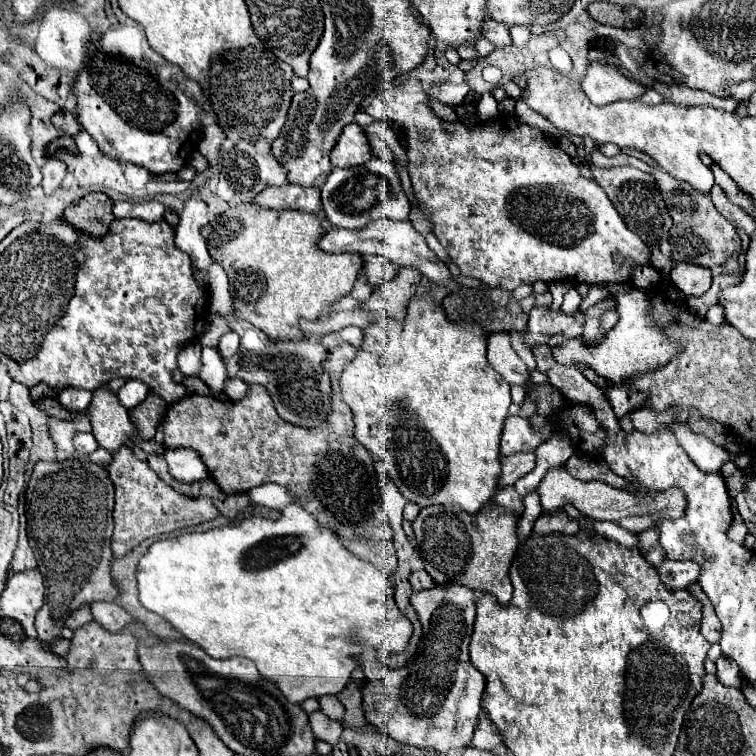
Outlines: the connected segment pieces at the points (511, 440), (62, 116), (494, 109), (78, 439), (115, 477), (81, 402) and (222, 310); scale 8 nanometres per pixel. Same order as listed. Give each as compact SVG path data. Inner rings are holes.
M509 416L503 426L501 436L501 454L517 454L517 452L531 452L537 446L547 442L545 436L541 436L529 420L521 416Z
M67 110L57 112L53 116L53 124L55 124L55 128L59 128L61 132L65 132L69 136L77 136L81 132L81 124L79 124L77 116L71 114L71 112L67 112Z
M493 94L481 96L481 120L491 120L499 114L499 104L495 102Z
M75 434L73 442L75 442L75 448L77 448L79 456L87 456L87 454L97 450L97 442L95 442L93 434Z
M123 446L105 468L109 480L115 484L115 508L113 508L115 532L111 542L113 556L123 556L125 552L139 546L147 538L169 534L177 528L197 526L201 522L219 516L219 510L213 506L211 498L189 498L177 494L171 486L163 484L145 462L135 458L129 446Z
M65 388L57 396L57 400L69 412L83 412L85 408L91 406L91 398L93 398L93 392L89 392L89 390L77 390L77 388Z
M213 262L209 268L209 292L211 292L211 304L215 314L225 316L227 312L231 312L233 302L229 296L229 282L227 282L227 274L223 272L223 268Z

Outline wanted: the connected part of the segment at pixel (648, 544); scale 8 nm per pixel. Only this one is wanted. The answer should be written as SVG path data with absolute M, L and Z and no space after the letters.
M651 528L645 530L643 534L639 534L639 552L641 552L643 556L647 556L647 552L653 550L653 548L659 544L657 540L659 540L659 534L657 534L655 530L651 530Z

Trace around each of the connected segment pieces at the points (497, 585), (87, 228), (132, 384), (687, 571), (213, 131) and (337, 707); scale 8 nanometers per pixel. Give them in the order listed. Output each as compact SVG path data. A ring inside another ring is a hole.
M493 504L485 506L475 516L465 514L455 506L427 506L413 522L415 538L419 538L419 554L427 574L435 584L461 584L471 590L493 594L501 606L507 606L513 596L509 566L517 550L517 516Z
M91 192L85 198L81 198L79 204L69 206L63 212L63 220L91 238L103 238L113 222L111 208L113 202L105 194Z
M127 380L127 382L119 388L117 398L119 398L119 402L129 410L131 406L135 408L139 402L143 402L145 396L147 396L147 392L149 392L149 388L147 388L143 382L139 382L139 380Z
M663 562L657 568L663 586L667 590L685 590L699 576L699 564L695 562Z
M217 124L203 128L203 138L199 142L199 152L209 160L209 164L217 162L217 152L221 150L221 144L225 140L223 130Z
M321 696L321 698L319 698L319 710L321 710L327 718L331 718L331 720L335 720L335 722L341 722L341 720L343 720L343 714L345 714L345 708L343 708L343 704L337 700L337 696Z

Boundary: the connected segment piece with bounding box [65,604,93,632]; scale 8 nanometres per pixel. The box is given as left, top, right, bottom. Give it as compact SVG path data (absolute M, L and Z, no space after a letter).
M87 604L85 606L81 606L77 612L73 612L69 618L67 618L67 622L65 622L65 626L67 628L71 628L73 632L77 630L77 628L81 628L81 626L85 626L85 624L89 624L93 620L93 616L91 616L91 612L89 612L89 608L87 608Z

